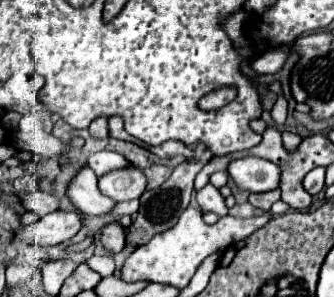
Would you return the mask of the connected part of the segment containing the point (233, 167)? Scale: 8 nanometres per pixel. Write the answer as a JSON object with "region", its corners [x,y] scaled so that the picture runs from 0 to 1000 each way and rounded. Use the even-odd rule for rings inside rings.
{"region":[[[775,525],[692,539],[680,579],[698,613],[740,646],[799,646],[835,626],[835,559]]]}

